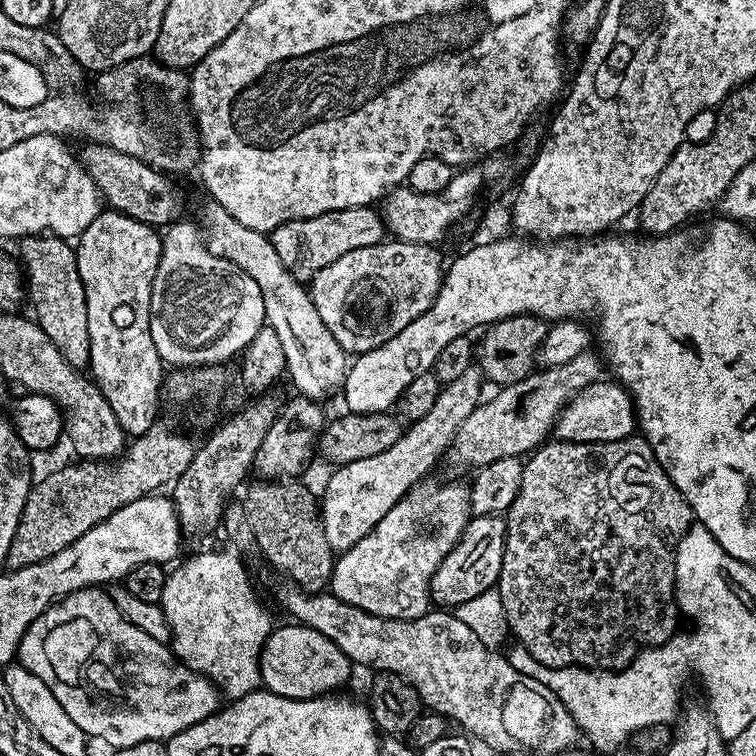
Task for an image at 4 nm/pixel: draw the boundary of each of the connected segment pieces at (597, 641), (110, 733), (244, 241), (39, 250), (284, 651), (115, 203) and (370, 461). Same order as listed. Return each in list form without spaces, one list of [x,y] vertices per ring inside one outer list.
[[[633,434],[627,436],[625,440],[598,442],[597,444],[579,444],[557,439],[541,444],[527,457],[522,474],[522,490],[518,490],[518,498],[514,498],[514,502],[508,508],[506,523],[508,529],[506,530],[506,546],[502,558],[498,591],[502,598],[502,606],[506,610],[509,633],[514,637],[515,643],[521,644],[542,666],[619,672],[644,649],[657,648],[659,644],[664,644],[676,635],[678,631],[678,625],[676,625],[676,616],[678,617],[676,551],[682,538],[692,527],[694,517],[691,506],[686,502],[686,498],[682,498],[678,486],[674,486],[666,470],[662,470],[647,439]]]
[[[93,586],[71,592],[43,612],[20,639],[19,667],[42,678],[58,698],[62,710],[89,738],[105,740],[112,750],[134,746],[137,742],[167,742],[182,730],[213,716],[221,707],[222,696],[206,676],[187,668],[172,655],[168,644],[150,638],[130,622],[103,587]]]
[[[211,198],[205,201],[200,208],[200,220],[198,219],[198,227],[204,233],[204,243],[208,245],[210,254],[218,254],[218,258],[226,258],[234,266],[250,274],[254,282],[258,282],[258,290],[262,290],[264,319],[267,327],[277,332],[278,342],[282,342],[282,354],[286,358],[286,376],[287,379],[292,379],[293,386],[297,388],[295,391],[308,400],[317,402],[324,402],[327,396],[332,396],[335,392],[337,395],[343,389],[345,378],[348,377],[350,356],[342,346],[338,346],[338,338],[334,338],[334,334],[326,330],[326,322],[322,322],[318,310],[314,310],[311,291],[301,280],[294,278],[290,270],[286,270],[282,258],[278,258],[278,250],[274,250],[271,239],[265,233],[250,230],[250,226],[242,226],[242,222],[234,218],[234,214],[226,214],[226,210],[218,201]]]
[[[25,236],[19,241],[19,263],[26,281],[26,296],[32,299],[34,319],[46,330],[46,338],[58,346],[58,354],[77,370],[89,367],[90,326],[86,318],[86,290],[78,274],[75,247],[63,236]]]
[[[301,623],[275,627],[260,652],[260,677],[263,687],[291,700],[309,700],[342,687],[350,678],[352,663],[346,654],[320,634]]]
[[[91,142],[79,149],[78,159],[84,169],[92,175],[96,189],[100,191],[103,203],[113,212],[121,212],[143,224],[150,224],[160,230],[177,223],[184,212],[184,196],[171,175],[159,172],[146,162],[130,154],[122,154],[105,144]]]
[[[473,366],[463,372],[455,382],[441,387],[438,402],[434,402],[434,406],[425,416],[411,421],[404,429],[404,436],[398,438],[398,442],[394,442],[390,450],[374,454],[374,458],[362,458],[358,462],[341,464],[335,469],[336,473],[329,478],[328,485],[324,488],[324,498],[322,494],[322,499],[319,501],[320,519],[324,522],[326,538],[334,553],[346,552],[358,542],[362,542],[362,538],[366,538],[366,534],[370,534],[370,530],[374,530],[374,526],[378,526],[378,522],[382,522],[382,518],[390,514],[395,504],[431,473],[428,471],[439,462],[440,455],[443,452],[445,455],[451,449],[452,440],[458,434],[462,422],[466,422],[466,418],[470,418],[470,414],[474,414],[474,410],[481,404],[485,395],[484,387],[486,387],[484,373],[479,367]]]

